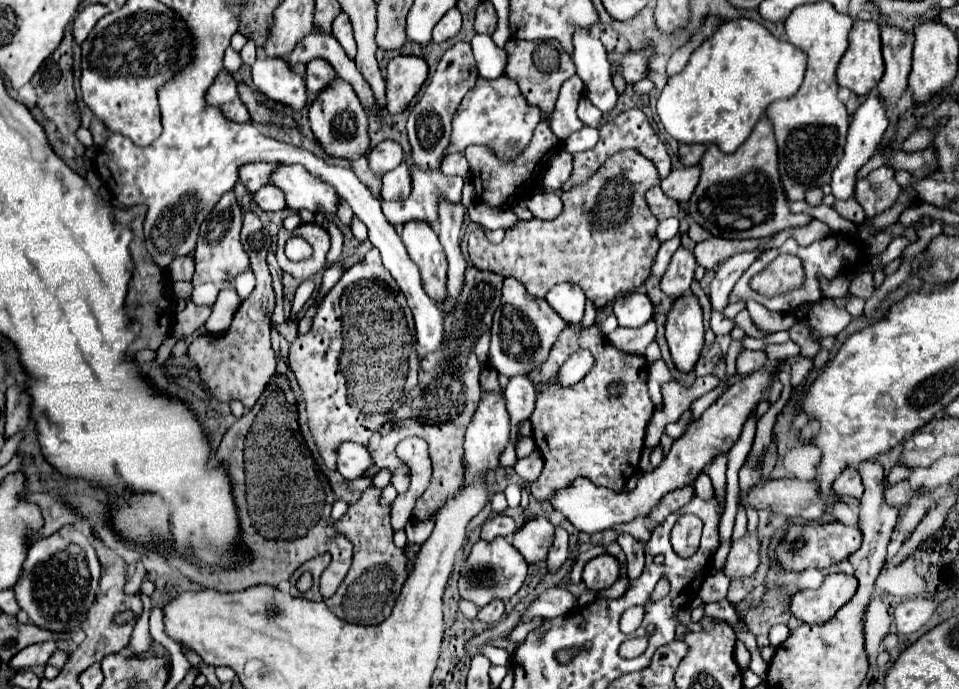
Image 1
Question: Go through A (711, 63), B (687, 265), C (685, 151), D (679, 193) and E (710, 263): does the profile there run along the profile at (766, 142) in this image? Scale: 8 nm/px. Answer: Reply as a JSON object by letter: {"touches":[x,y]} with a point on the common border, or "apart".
{"A":{"touches":[740,145]},"B":"apart","C":{"touches":[702,155]},"D":{"touches":[697,183]},"E":{"touches":[740,239]}}

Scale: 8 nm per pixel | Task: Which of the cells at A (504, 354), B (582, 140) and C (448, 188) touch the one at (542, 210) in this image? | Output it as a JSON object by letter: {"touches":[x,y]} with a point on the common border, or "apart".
{"A":"apart","B":"apart","C":"apart"}

